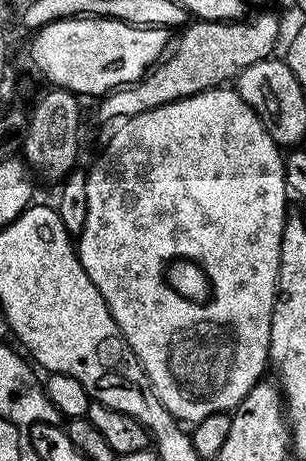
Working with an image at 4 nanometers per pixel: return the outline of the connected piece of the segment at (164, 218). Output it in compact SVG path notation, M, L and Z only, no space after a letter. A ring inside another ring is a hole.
M218 87L208 89L202 93L196 93L190 97L184 97L182 101L172 101L166 105L155 107L151 111L143 111L143 115L135 115L128 119L122 120L116 126L117 130L109 137L109 142L105 145L105 150L97 157L97 162L93 166L88 166L85 182L87 183L87 215L86 222L83 225L80 236L76 238L77 255L80 257L83 267L87 271L87 275L91 279L91 283L95 283L95 287L99 287L99 295L103 295L103 299L107 303L107 307L111 311L111 315L115 319L115 323L123 331L123 335L127 339L127 343L131 347L131 351L135 351L135 355L139 359L139 363L143 367L143 371L149 380L149 388L153 391L153 396L157 398L157 404L167 407L167 411L171 416L176 417L182 423L196 423L207 419L207 415L215 415L216 413L229 413L236 409L237 404L247 395L247 391L251 391L251 387L262 380L264 369L267 369L267 360L269 358L269 331L271 329L271 315L273 314L273 304L277 301L277 272L279 271L279 251L283 243L283 227L285 226L285 218L287 210L285 210L285 197L287 198L287 186L285 184L285 159L282 150L271 139L271 135L263 127L263 123L255 115L255 111L251 111L251 107L240 95L237 94L236 88ZM176 260L197 262L200 272L209 273L209 277L213 277L213 281L217 281L217 301L209 301L209 305L205 305L205 309L201 309L201 305L185 305L185 301L181 301L181 297L177 297L179 291L169 285L166 277L167 263Z

